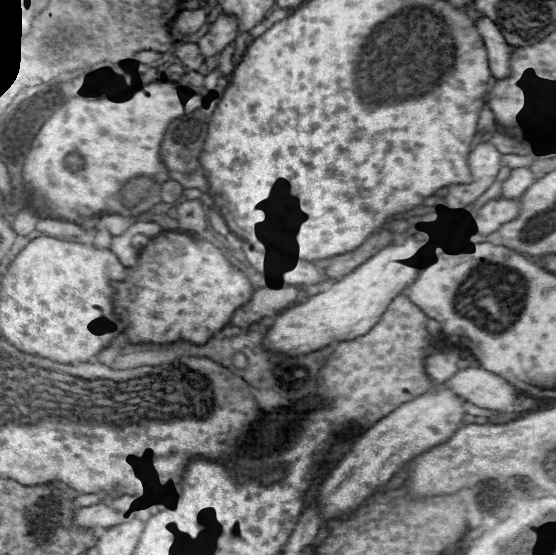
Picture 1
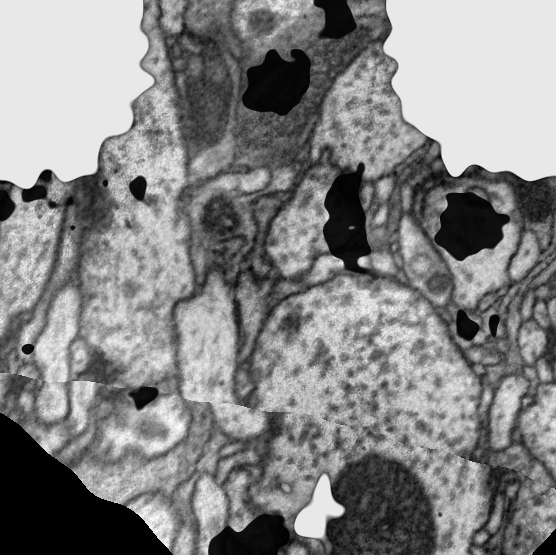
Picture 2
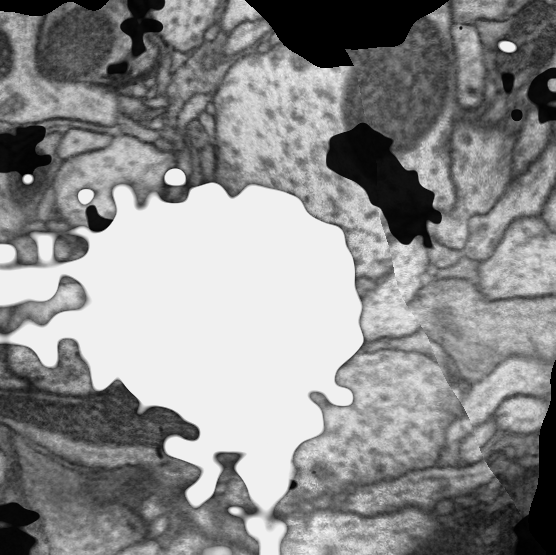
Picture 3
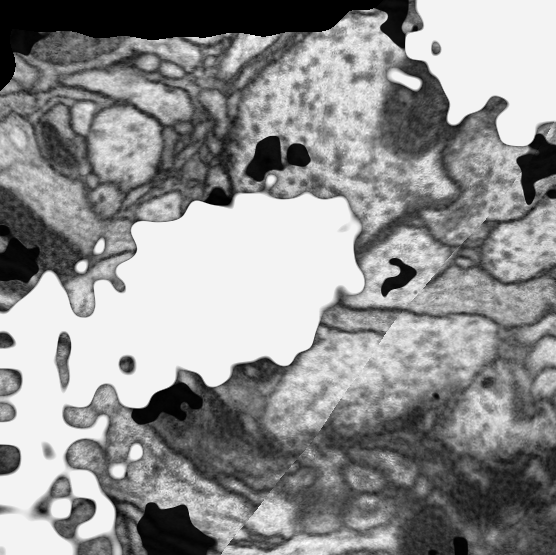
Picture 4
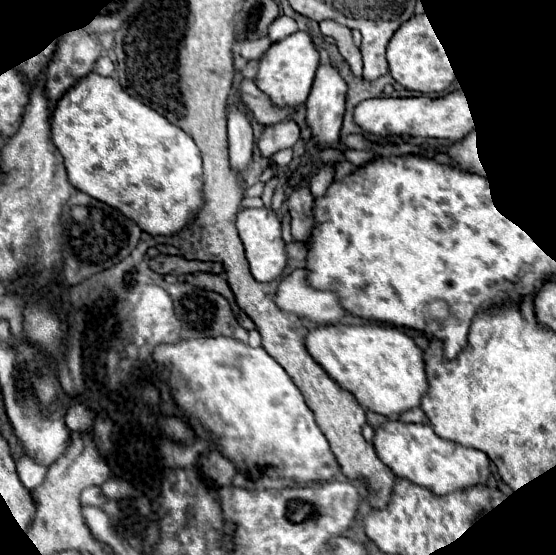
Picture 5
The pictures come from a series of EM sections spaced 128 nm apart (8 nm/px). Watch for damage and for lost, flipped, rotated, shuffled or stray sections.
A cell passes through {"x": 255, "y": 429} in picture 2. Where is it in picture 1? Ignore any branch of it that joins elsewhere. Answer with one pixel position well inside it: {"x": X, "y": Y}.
{"x": 353, "y": 305}

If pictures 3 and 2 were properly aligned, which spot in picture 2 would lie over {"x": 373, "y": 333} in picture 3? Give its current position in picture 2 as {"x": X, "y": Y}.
{"x": 196, "y": 356}

